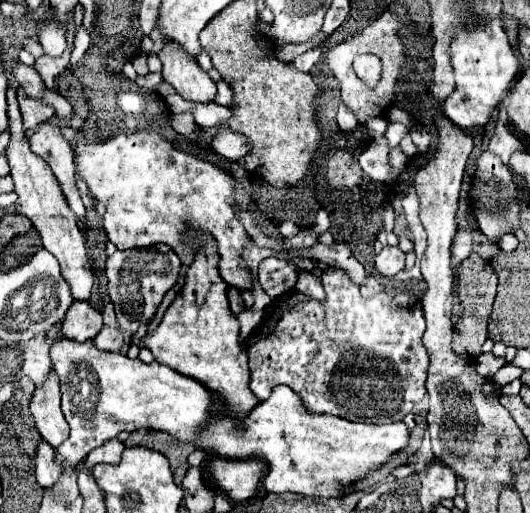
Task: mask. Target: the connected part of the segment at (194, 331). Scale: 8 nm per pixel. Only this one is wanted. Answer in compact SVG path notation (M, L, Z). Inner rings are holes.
M199 235L197 243L201 249L187 267L181 291L175 295L157 329L139 341L139 347L149 349L157 363L207 385L207 389L225 403L231 417L243 417L243 413L251 413L251 407L257 405L259 399L249 389L251 375L247 353L239 341L239 321L229 309L227 283L219 275L215 241L207 235Z

